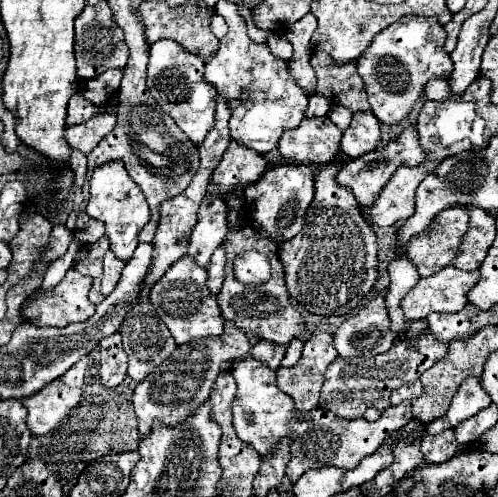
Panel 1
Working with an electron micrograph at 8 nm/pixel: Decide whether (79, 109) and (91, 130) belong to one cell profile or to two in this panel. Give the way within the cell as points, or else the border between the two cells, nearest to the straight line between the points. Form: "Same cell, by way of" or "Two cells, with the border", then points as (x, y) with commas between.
Two cells, with the border (67, 126), (85, 123), (86, 121), (89, 121), (92, 117), (95, 117), (99, 112)

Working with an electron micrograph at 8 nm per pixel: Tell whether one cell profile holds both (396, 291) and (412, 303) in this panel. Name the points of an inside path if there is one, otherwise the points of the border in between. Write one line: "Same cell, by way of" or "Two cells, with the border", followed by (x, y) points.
Two cells, with the border (421, 278), (419, 283), (416, 283), (401, 300), (401, 308), (408, 325), (420, 319), (426, 320)

